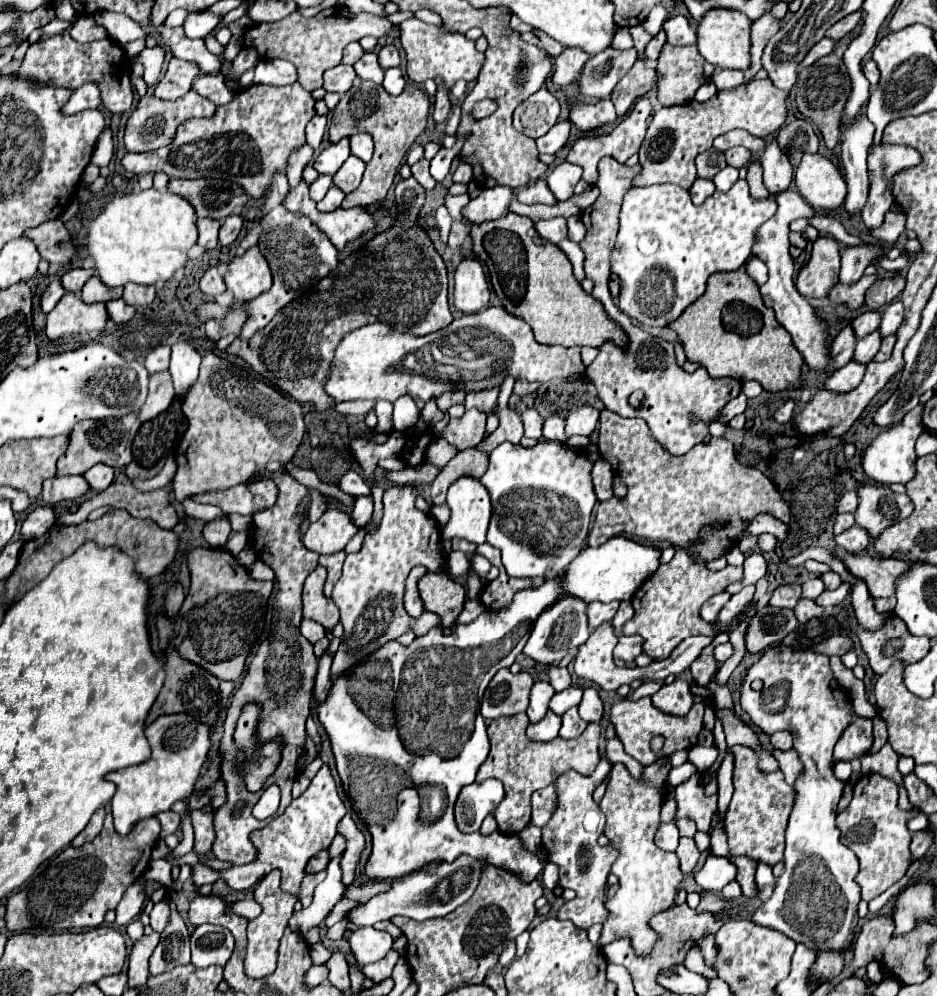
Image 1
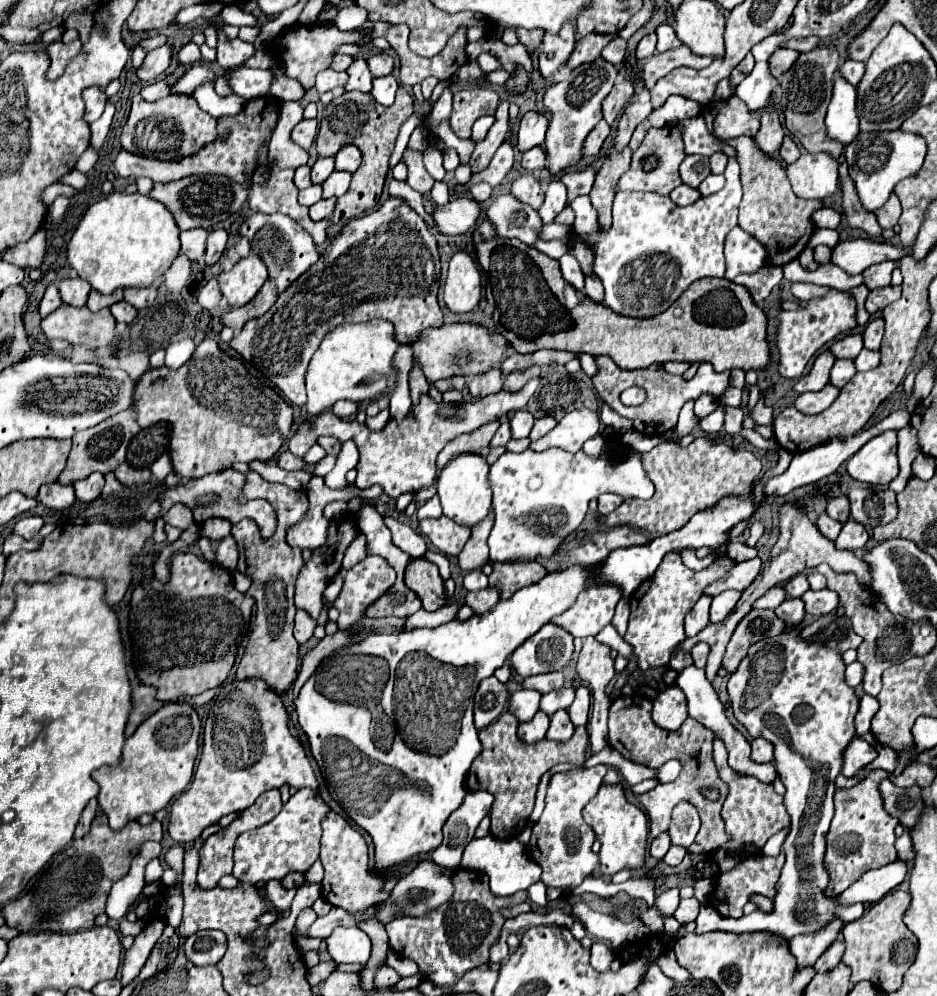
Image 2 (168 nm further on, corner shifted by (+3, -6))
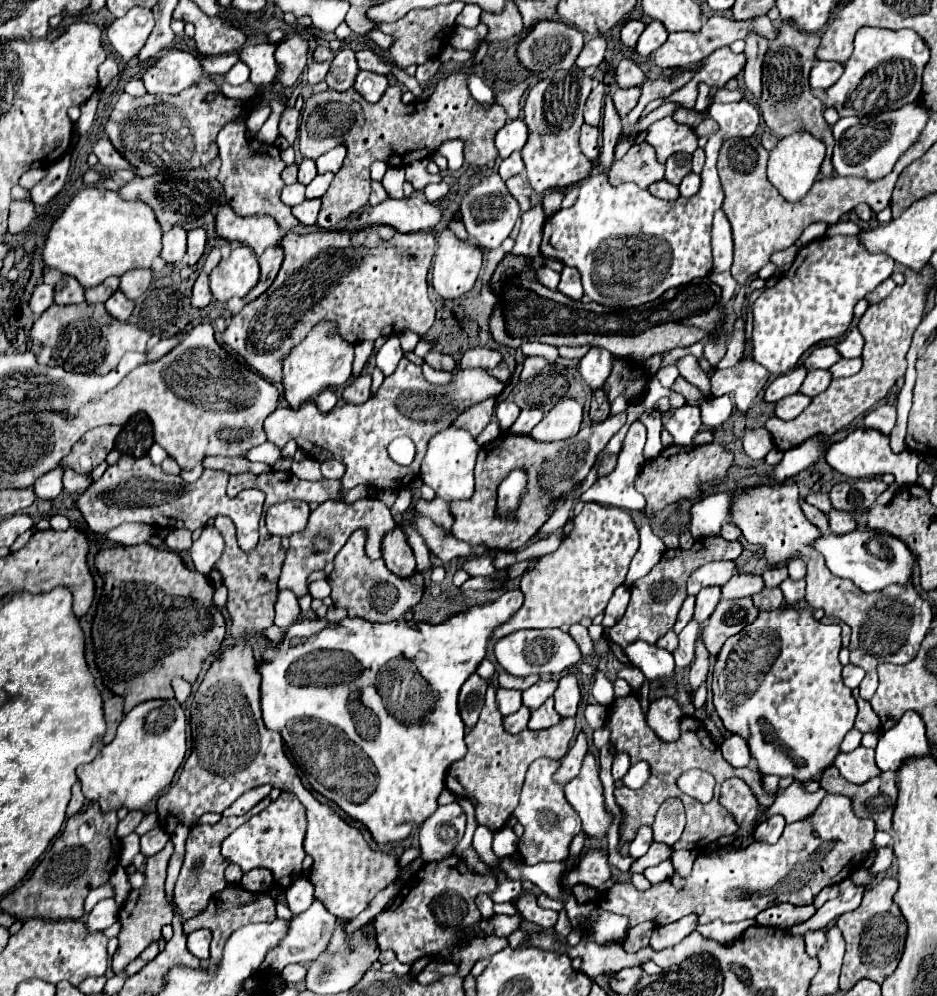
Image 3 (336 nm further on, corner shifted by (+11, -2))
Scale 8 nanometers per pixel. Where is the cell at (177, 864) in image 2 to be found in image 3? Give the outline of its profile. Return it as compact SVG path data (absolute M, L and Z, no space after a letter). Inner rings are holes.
M169 840L161 852L147 858L147 862L145 862L147 882L145 882L145 886L139 890L131 890L127 904L119 912L119 922L123 924L123 928L119 932L119 948L113 954L113 962L111 962L111 968L115 974L123 972L125 966L129 962L133 962L153 940L159 940L161 928L173 920L173 912L165 900L165 874L167 874L167 864L169 864L171 854L173 854L173 842Z

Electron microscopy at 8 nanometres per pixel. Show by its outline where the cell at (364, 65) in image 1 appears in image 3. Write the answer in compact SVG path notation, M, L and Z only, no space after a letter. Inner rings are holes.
M347 48L335 54L335 60L331 62L331 70L325 82L329 84L331 90L349 90L355 82L357 72L359 72L359 66L355 60L355 52Z

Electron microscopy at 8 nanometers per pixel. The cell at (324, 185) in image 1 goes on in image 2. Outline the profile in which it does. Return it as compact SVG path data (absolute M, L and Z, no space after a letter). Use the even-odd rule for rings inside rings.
M309 186L299 192L299 204L303 204L303 206L311 206L319 200L321 200L321 186Z

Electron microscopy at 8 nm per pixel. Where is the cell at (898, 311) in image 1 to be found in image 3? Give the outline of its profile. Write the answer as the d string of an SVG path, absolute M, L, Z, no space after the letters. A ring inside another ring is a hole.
M855 326L843 342L837 344L837 350L841 350L841 356L843 358L857 358L861 356L861 350L863 350L863 336L859 332L859 328Z

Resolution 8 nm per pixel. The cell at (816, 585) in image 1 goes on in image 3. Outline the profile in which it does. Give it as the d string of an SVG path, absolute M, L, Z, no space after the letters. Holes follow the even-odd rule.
M777 566L777 568L769 568L763 572L763 580L765 580L765 588L777 588L783 580L789 578L787 566Z

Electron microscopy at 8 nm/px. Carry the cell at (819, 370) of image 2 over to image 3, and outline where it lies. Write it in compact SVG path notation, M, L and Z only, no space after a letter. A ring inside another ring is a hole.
M803 366L795 368L793 372L789 372L789 374L785 374L785 376L777 376L777 378L769 384L769 388L767 388L767 392L765 392L765 400L767 400L767 402L777 402L777 400L781 400L781 398L785 398L785 396L789 396L789 394L799 392L799 388L801 388L805 376L807 376L807 370L805 370Z

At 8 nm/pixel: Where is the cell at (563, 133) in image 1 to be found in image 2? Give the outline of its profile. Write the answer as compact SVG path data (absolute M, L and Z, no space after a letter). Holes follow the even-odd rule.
M535 146L533 150L527 150L525 154L523 154L523 158L521 158L521 168L525 168L525 170L541 170L541 168L545 168L545 152L543 152L543 148L539 148L539 146Z

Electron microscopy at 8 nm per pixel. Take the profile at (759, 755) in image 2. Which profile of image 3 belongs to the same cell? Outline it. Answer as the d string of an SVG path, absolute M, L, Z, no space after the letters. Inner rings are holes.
M733 734L729 736L723 744L721 744L721 752L723 758L731 764L731 766L747 766L751 762L751 752L749 752L749 744L745 738Z

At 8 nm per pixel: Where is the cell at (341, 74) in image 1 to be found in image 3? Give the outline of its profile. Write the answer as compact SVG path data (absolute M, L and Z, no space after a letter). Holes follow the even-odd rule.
M313 60L313 62L309 62L309 66L307 66L307 82L313 86L313 84L325 80L327 72L329 72L329 64L327 64L327 62L315 62L315 60Z

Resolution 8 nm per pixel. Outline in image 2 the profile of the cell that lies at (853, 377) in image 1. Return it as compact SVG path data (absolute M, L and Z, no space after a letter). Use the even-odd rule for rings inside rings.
M827 384L827 386L825 386L823 390L819 390L819 392L799 394L799 398L795 400L793 406L795 406L801 414L819 414L819 412L823 412L825 408L829 408L837 396L839 396L839 388Z

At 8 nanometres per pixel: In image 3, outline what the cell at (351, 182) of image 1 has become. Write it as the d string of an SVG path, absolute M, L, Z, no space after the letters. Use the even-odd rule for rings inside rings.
M327 172L327 174L319 174L319 176L315 176L313 182L307 186L307 198L321 198L321 196L327 192L327 188L329 188L333 176L335 176L333 172Z

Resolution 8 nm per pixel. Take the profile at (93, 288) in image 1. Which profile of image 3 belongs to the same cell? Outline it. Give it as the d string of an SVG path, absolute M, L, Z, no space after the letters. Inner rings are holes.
M107 278L103 284L85 290L85 300L89 304L97 304L97 302L105 302L109 300L119 288L119 278Z

